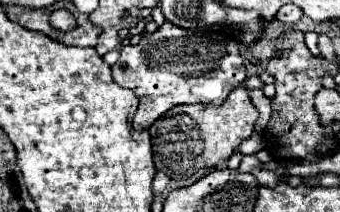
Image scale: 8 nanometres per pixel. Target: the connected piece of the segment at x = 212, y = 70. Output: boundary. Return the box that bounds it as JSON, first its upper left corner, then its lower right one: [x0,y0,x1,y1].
[111,21,245,129]

